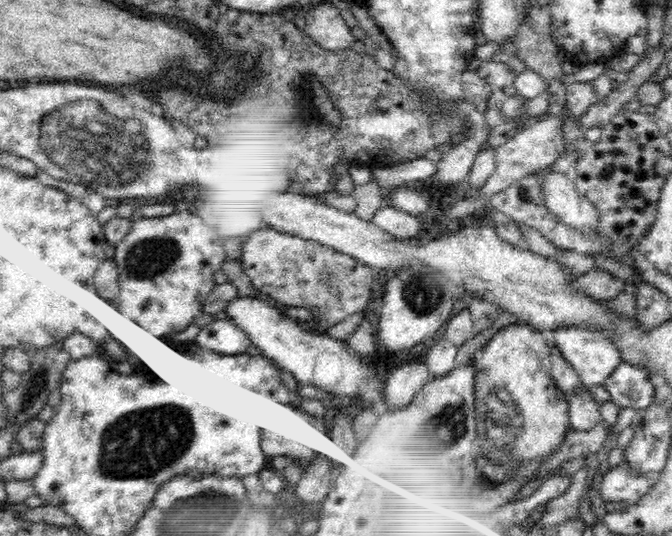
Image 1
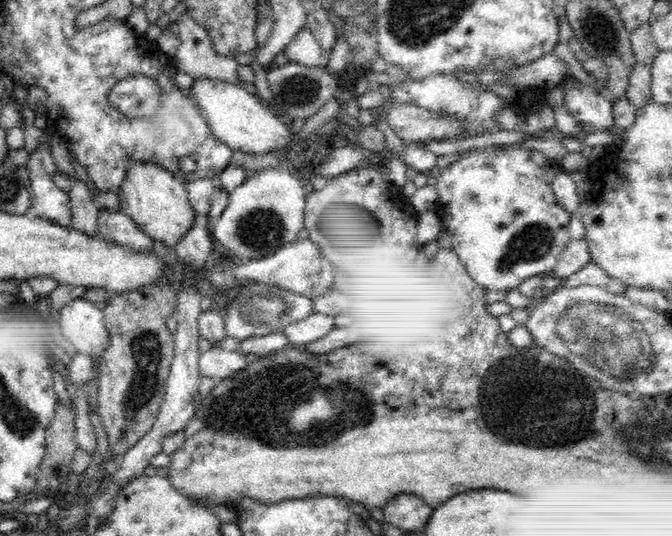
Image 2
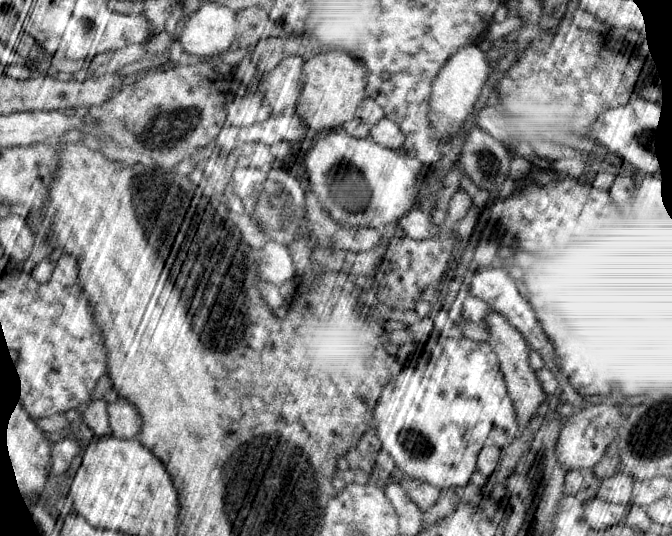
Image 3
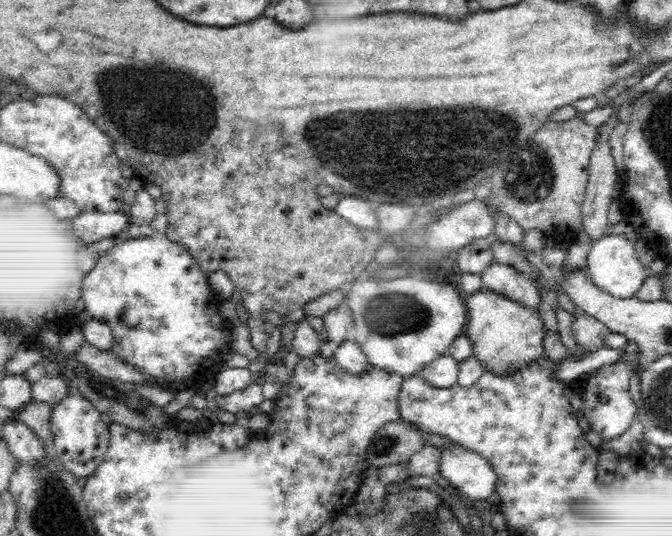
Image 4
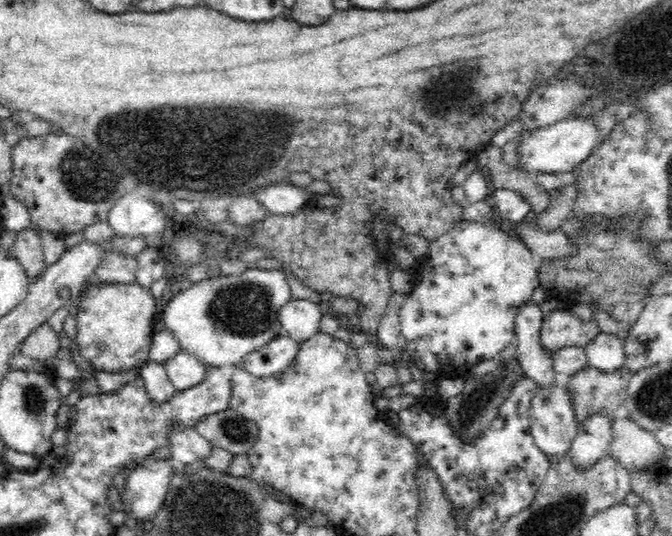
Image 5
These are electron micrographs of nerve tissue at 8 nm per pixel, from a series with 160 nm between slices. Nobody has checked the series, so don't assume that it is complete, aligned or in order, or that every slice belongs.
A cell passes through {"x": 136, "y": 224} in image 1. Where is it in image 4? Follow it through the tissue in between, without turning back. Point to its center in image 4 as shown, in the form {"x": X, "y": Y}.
{"x": 165, "y": 321}

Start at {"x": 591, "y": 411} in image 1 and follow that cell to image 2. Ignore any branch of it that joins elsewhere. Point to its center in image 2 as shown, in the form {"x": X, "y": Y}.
{"x": 83, "y": 214}

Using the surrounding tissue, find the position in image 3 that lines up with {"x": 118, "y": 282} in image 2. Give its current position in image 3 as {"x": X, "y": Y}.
{"x": 256, "y": 64}

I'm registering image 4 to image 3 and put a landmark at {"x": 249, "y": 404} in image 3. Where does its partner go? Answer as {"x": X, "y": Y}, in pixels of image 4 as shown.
{"x": 253, "y": 130}

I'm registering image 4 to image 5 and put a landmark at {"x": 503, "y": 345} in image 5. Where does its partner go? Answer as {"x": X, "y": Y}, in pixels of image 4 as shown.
{"x": 126, "y": 371}

